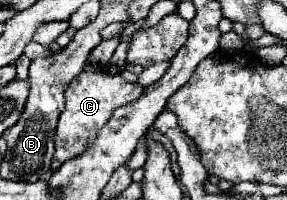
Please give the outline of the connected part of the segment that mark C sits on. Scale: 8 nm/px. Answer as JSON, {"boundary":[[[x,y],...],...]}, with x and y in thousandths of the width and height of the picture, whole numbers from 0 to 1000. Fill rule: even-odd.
{"boundary":[[[359,345],[338,355],[282,355],[226,455],[226,545],[206,575],[206,625],[192,655],[192,775],[178,805],[178,855],[206,845],[233,795],[275,775],[275,755],[303,745],[303,715],[331,695],[345,645],[373,615],[394,555],[422,525],[463,515],[491,485],[498,445],[484,425],[443,415],[422,375],[387,375]]]}

